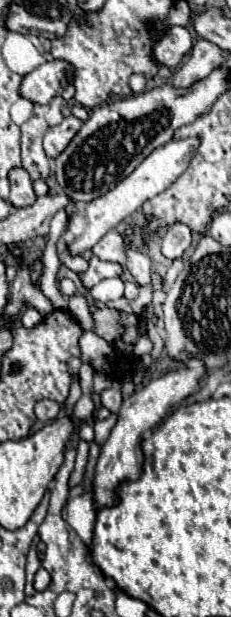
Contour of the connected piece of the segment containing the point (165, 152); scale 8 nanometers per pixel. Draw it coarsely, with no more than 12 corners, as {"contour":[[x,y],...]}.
{"contour":[[198,137],[154,149],[124,181],[70,215],[64,241],[84,255],[188,167]]}

